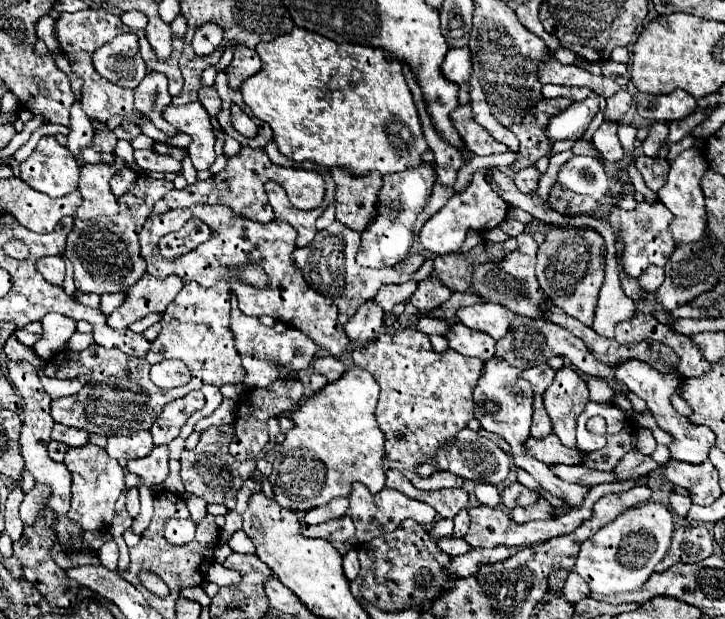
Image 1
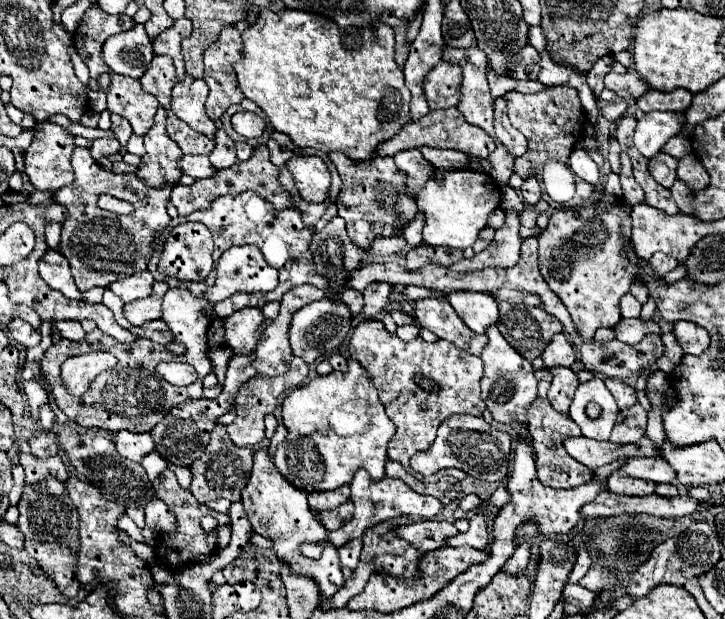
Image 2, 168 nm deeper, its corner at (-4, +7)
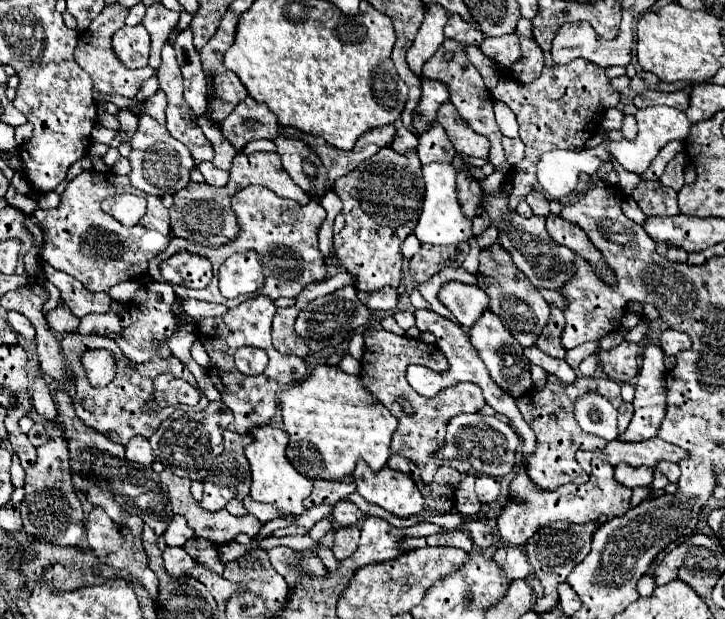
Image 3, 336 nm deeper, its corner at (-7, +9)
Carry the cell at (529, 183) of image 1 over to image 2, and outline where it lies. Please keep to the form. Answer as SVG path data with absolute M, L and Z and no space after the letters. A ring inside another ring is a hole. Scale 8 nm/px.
M534 176L528 178L528 180L524 180L524 184L522 184L520 190L522 190L522 198L524 198L526 204L536 204L540 200L540 196L542 196L540 182Z

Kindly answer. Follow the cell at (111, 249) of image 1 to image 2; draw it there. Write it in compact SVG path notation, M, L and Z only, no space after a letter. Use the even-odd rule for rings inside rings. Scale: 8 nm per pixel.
M76 146L72 152L72 168L76 174L74 182L58 190L54 196L64 208L68 208L68 218L62 224L60 252L68 258L72 266L72 276L78 290L84 292L94 286L106 288L120 278L144 272L148 256L152 254L154 234L162 232L170 222L166 204L170 200L172 186L166 184L164 188L148 188L148 184L144 184L144 180L140 180L136 172L130 172L128 176L106 172L96 164L90 154L90 148L82 146ZM98 194L112 194L126 200L134 206L134 212L130 216L106 212L96 206Z

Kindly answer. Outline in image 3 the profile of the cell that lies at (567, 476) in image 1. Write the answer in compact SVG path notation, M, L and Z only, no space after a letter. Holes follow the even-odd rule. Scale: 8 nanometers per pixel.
M661 462L657 468L659 468L667 478L669 478L669 482L677 482L677 480L679 480L679 476L681 476L681 470L679 470L679 466L677 466L677 464Z

